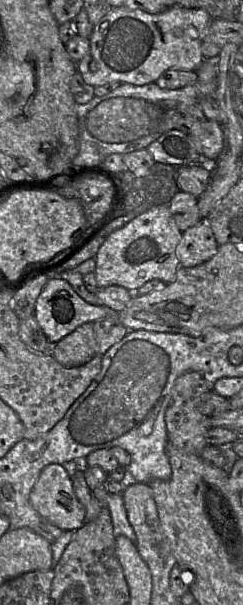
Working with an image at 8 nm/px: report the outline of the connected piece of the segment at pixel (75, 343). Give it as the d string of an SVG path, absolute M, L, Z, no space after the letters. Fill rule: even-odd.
M85 323L52 346L52 356L66 367L81 366L97 354L93 323Z

